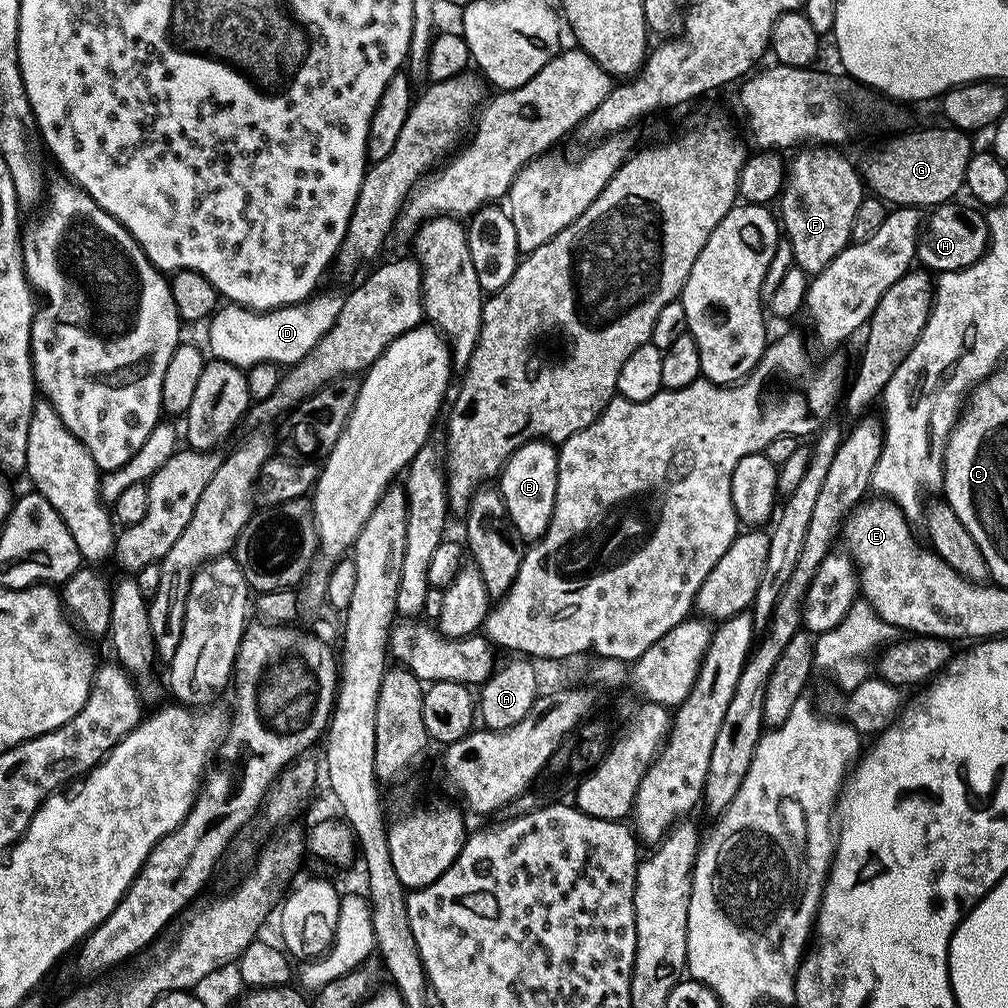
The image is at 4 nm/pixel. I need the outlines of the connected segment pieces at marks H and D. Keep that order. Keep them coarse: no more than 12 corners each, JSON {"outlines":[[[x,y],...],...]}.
{"outlines":[[[933,207],[916,239],[929,273],[969,268],[988,251],[987,215]],[[339,295],[257,312],[231,302],[207,351],[245,370],[297,364],[334,326]]]}

